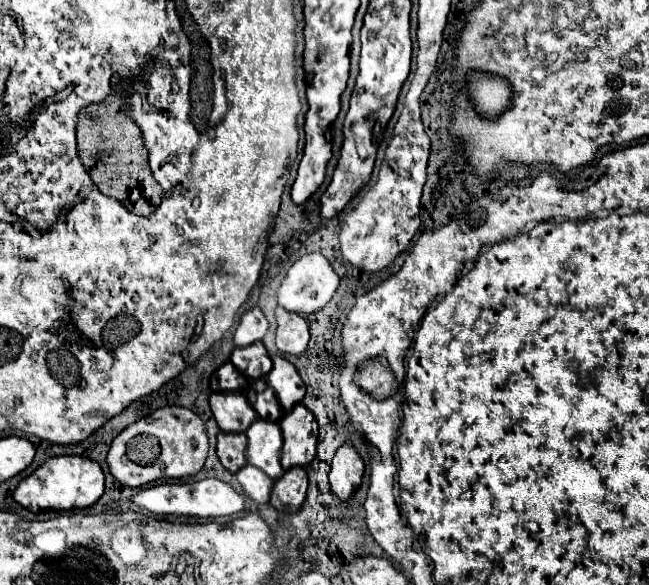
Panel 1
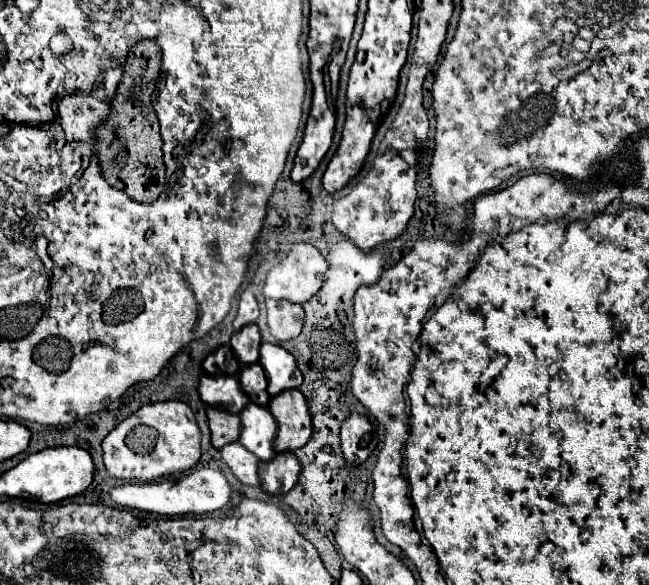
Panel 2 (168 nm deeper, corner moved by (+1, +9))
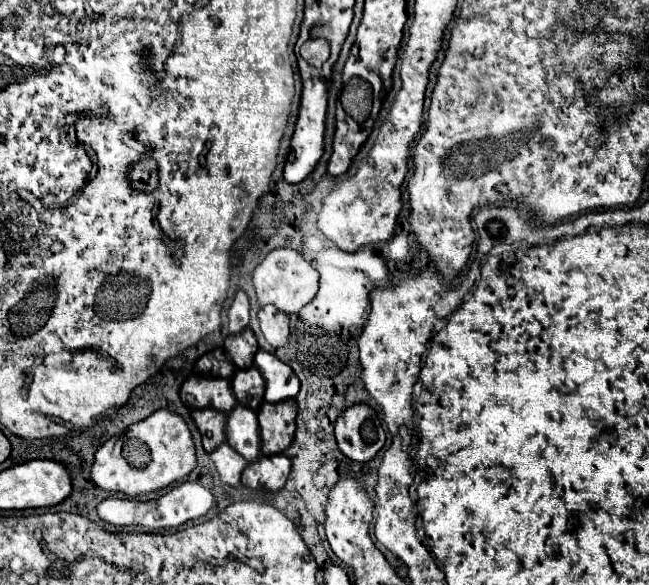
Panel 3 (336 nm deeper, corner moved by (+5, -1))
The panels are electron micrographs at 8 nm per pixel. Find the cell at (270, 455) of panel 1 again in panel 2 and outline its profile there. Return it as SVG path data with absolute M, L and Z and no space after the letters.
M247 404L241 418L241 436L239 444L243 444L249 452L253 452L259 460L271 460L275 456L273 452L273 440L277 436L277 422L271 416L269 408Z

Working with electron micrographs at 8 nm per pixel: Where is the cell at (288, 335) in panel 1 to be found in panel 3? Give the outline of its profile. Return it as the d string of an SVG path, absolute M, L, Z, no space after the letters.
M261 306L259 322L261 322L261 330L263 330L265 340L273 348L279 348L279 346L287 344L289 318L283 312L279 312L275 306Z

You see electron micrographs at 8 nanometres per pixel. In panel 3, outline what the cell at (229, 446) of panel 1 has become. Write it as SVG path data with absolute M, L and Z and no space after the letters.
M213 408L203 410L191 410L191 416L203 436L203 448L205 452L215 450L221 442L225 442L225 414Z

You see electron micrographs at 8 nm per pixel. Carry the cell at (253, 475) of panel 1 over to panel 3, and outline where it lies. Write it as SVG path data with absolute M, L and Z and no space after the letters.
M227 442L217 446L209 456L215 462L217 472L219 472L221 480L225 484L229 484L229 486L239 486L241 484L239 478L241 478L241 472L245 470L245 466L247 466L247 460L243 460Z

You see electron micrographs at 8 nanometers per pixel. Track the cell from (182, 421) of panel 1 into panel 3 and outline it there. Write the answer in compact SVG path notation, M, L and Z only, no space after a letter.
M157 410L149 418L129 426L123 434L109 438L97 452L95 452L95 462L91 466L91 480L109 492L123 492L127 496L137 496L137 494L147 494L161 490L181 478L185 478L193 468L195 468L195 446L191 432L185 424L185 420L169 410Z

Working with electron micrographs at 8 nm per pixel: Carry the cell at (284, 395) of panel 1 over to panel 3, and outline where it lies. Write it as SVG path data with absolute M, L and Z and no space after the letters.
M259 350L255 354L255 366L265 378L265 400L267 402L283 402L287 398L297 396L299 378L279 358L269 354L267 350Z

